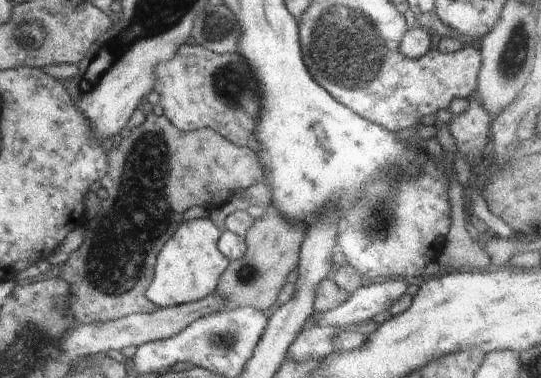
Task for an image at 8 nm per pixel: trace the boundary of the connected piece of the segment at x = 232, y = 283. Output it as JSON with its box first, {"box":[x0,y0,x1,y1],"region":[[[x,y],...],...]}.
{"box":[213,204,307,313],"region":[[[269,204],[265,212],[253,221],[246,232],[244,239],[247,250],[243,256],[230,261],[229,266],[219,276],[213,294],[229,302],[222,306],[225,311],[237,307],[253,307],[270,313],[277,305],[279,291],[286,283],[289,272],[298,268],[300,248],[307,224],[295,225],[273,204]]]}

